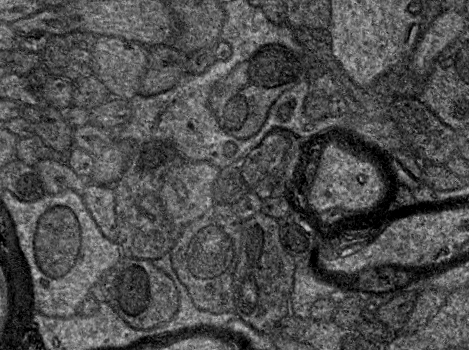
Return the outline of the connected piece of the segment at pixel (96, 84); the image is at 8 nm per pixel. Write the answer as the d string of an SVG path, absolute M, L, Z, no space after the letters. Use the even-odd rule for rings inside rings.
M95 75L81 77L72 84L73 106L91 110L111 98L108 88Z

